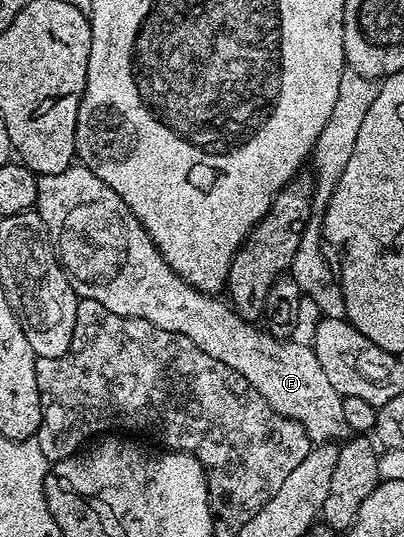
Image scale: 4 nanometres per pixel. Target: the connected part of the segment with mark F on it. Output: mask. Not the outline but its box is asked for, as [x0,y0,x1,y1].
[34,164,352,443]

